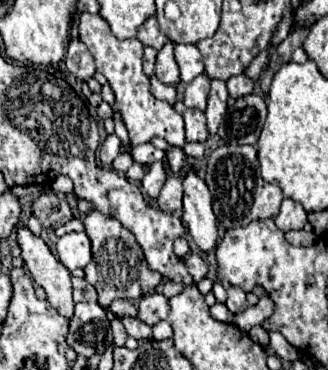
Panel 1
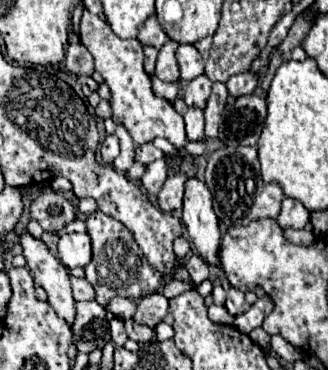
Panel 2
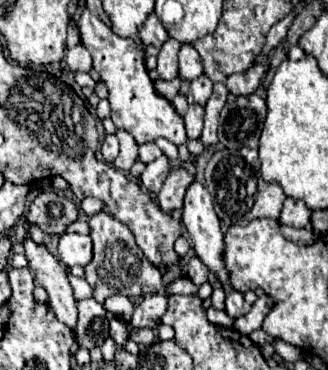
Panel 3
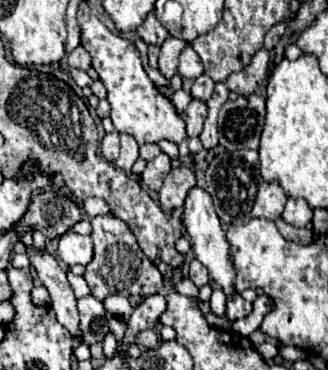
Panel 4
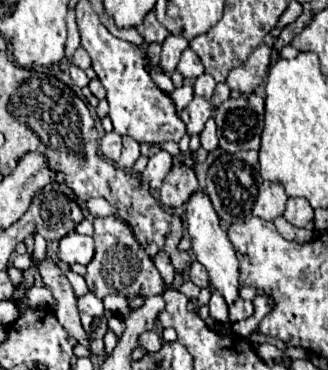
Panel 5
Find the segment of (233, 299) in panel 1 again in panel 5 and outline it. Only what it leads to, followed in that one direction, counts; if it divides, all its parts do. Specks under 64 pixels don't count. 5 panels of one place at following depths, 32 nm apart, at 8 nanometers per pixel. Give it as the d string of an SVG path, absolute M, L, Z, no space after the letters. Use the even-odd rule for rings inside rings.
M240 298L240 300L236 300L236 304L230 304L230 306L228 306L228 318L230 318L230 322L246 320L252 312L254 312L252 302L242 300L242 298Z

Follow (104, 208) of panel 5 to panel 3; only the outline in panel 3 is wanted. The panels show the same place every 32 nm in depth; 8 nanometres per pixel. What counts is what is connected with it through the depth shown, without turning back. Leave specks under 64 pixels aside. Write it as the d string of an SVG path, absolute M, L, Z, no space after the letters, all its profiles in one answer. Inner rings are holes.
M84 198L80 202L80 210L86 214L86 216L94 216L96 212L102 212L102 202L96 200L96 198Z

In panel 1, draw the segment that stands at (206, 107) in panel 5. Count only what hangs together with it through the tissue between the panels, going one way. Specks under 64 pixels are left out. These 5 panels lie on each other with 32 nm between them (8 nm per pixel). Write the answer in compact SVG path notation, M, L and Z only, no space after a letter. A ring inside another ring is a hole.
M186 110L186 142L206 142L208 140L208 126L204 120L204 112L200 110Z

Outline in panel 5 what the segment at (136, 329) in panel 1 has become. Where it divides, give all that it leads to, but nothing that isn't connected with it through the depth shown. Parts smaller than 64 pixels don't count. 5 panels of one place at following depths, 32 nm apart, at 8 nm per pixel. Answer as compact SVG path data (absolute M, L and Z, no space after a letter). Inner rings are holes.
M148 330L148 332L142 332L142 334L140 334L138 344L140 344L146 352L158 352L160 346L162 346L162 340L160 340L160 336L158 336L154 330Z

